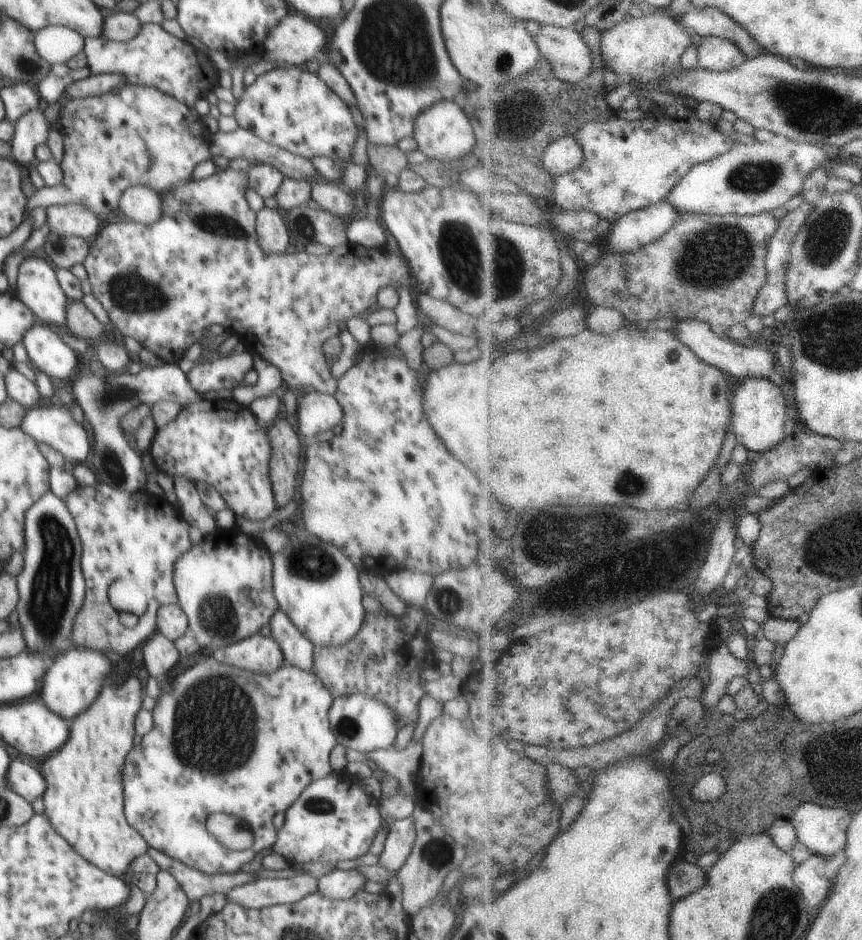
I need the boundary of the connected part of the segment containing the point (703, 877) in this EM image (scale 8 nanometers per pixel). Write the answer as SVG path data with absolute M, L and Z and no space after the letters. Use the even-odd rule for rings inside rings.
M676 862L672 866L672 870L668 872L670 878L670 888L676 900L682 900L698 890L702 890L708 884L708 870L700 868L698 864L690 864L690 862Z

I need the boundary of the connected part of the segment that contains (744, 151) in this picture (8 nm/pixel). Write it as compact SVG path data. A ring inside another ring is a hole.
M775 135L769 141L754 142L752 145L737 142L728 154L723 154L694 167L666 200L670 200L680 210L681 215L690 214L690 212L711 214L712 216L724 216L730 213L756 216L772 213L786 205L796 204L804 192L806 178L822 166L832 166L824 145L801 143L786 135Z

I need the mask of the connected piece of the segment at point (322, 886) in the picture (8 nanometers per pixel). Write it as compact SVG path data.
M336 869L322 876L319 882L319 894L332 900L352 898L359 890L365 888L368 879L356 869Z

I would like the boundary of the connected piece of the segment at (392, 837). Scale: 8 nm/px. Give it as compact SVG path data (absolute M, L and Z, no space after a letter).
M412 815L391 822L384 849L379 855L380 866L384 866L390 872L398 872L404 866L414 840L416 840L416 828Z

